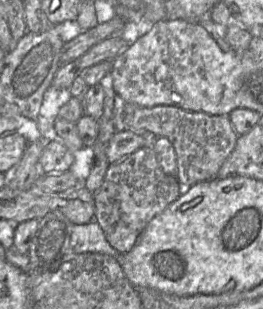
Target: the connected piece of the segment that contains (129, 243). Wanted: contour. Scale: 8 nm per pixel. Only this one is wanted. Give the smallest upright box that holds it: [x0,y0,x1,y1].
[94,135,183,254]

